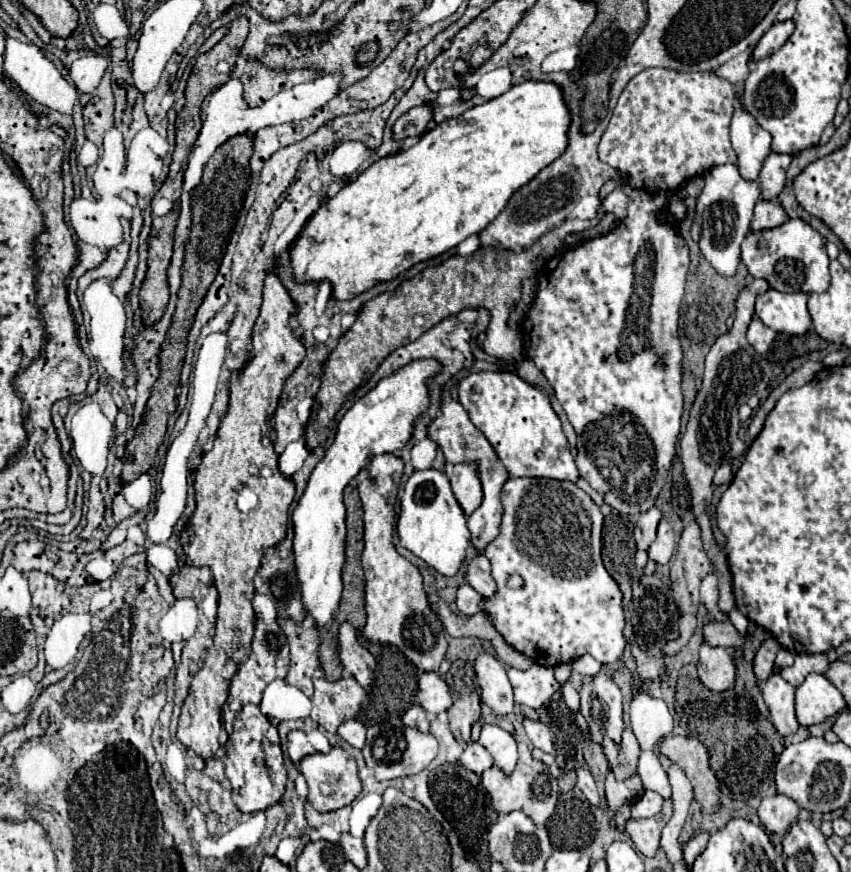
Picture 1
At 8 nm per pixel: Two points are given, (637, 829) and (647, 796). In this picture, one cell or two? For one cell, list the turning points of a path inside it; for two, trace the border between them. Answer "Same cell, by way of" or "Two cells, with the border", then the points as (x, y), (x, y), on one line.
Two cells, with the border (631, 818), (635, 820), (641, 820), (656, 816), (662, 810), (664, 799)

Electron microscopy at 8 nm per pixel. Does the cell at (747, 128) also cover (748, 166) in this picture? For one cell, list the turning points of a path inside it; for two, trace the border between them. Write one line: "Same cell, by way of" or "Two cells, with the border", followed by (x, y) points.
Same cell, by way of (747, 147)

